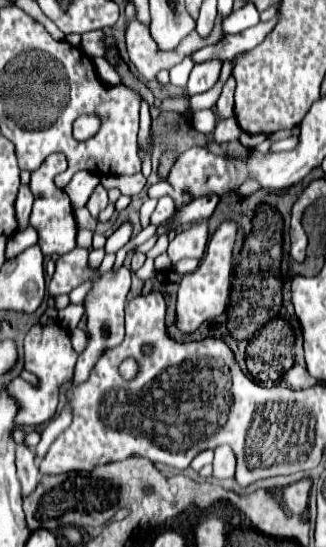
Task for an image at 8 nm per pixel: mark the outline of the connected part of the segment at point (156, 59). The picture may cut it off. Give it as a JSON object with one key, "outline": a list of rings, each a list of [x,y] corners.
{"outline":[[[217,17],[215,29],[207,39],[201,39],[193,31],[173,53],[161,53],[149,35],[149,29],[135,19],[127,27],[127,53],[129,53],[131,63],[137,67],[137,71],[147,81],[151,81],[151,79],[155,79],[155,75],[161,69],[171,69],[173,65],[181,63],[185,55],[189,55],[189,53],[193,53],[205,45],[213,45],[219,39],[221,39],[221,17]]]}

